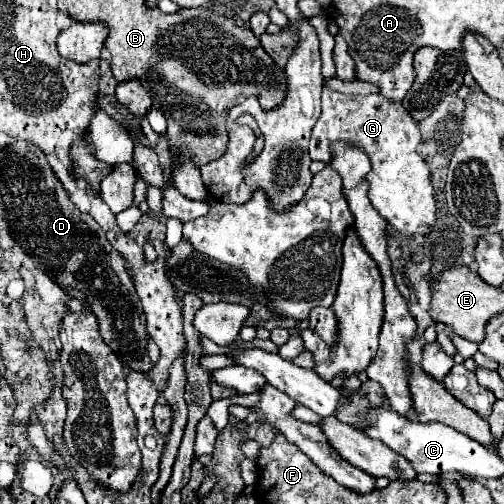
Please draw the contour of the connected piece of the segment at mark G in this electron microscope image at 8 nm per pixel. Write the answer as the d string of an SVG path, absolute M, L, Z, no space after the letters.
M330 89L322 91L322 113L314 125L312 137L310 137L310 159L312 161L322 161L330 163L332 151L330 143L334 139L346 139L356 143L360 149L364 149L372 161L372 169L366 175L368 177L368 197L372 205L380 211L380 215L388 221L390 229L404 237L414 237L414 235L428 235L432 227L438 221L438 207L434 199L434 187L432 187L432 177L430 177L430 165L416 153L418 143L422 141L420 129L414 123L414 119L408 115L408 111L394 101L388 101L380 95L344 95L336 93Z

